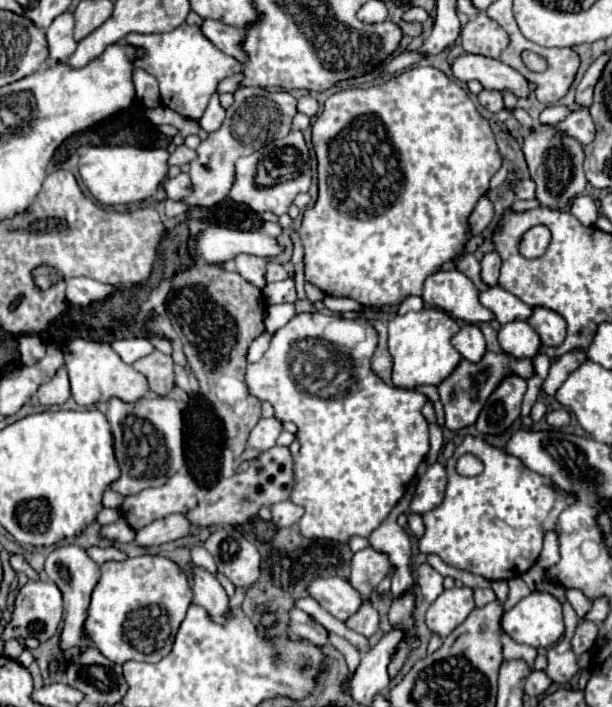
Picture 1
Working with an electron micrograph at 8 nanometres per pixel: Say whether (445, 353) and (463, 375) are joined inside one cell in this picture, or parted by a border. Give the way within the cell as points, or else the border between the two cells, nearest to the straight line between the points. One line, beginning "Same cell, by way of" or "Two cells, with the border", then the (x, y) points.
Two cells, with the border (437, 387), (448, 376), (450, 376), (450, 374), (454, 371), (454, 368), (458, 367), (458, 364), (462, 359)

